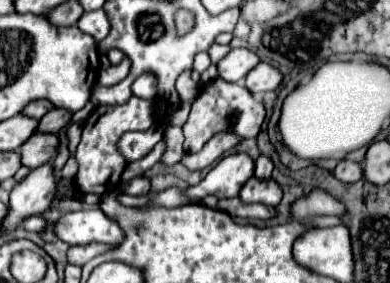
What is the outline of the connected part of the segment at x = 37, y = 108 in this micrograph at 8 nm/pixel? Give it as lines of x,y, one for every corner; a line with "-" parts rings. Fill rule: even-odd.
35,100
27,106
27,110
23,110
23,114
31,116
31,118
43,118
49,110
53,110
55,106
49,100

